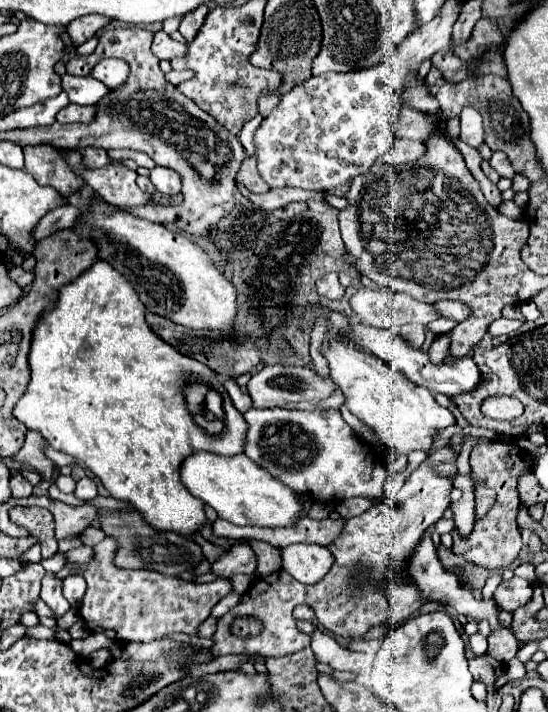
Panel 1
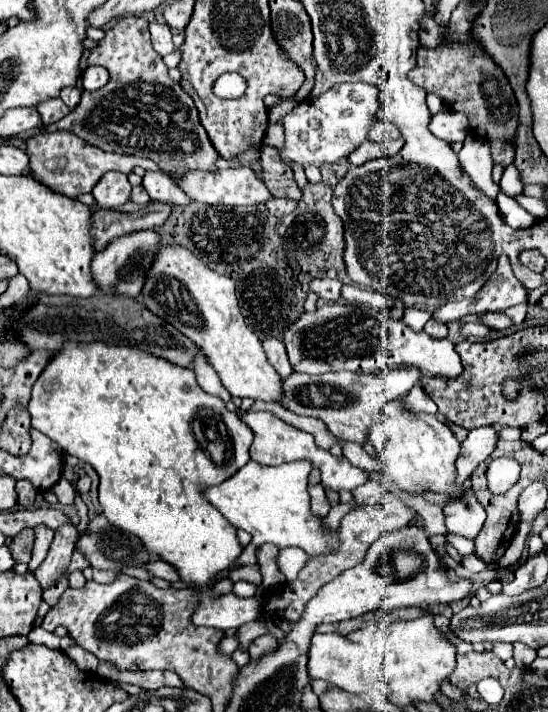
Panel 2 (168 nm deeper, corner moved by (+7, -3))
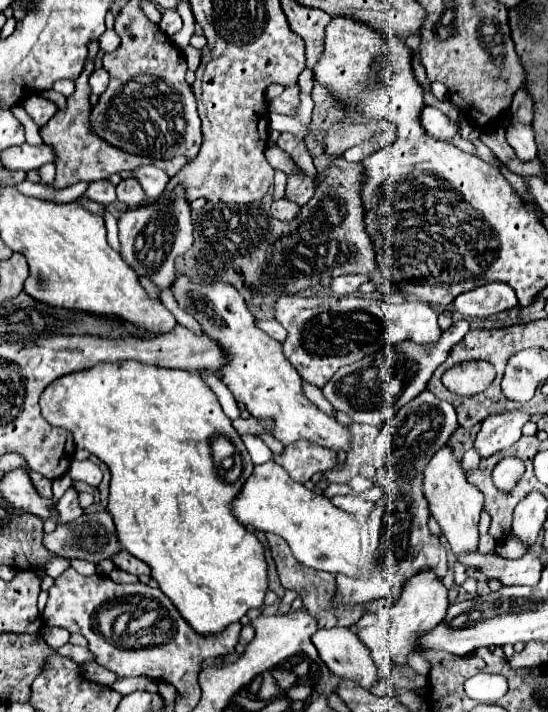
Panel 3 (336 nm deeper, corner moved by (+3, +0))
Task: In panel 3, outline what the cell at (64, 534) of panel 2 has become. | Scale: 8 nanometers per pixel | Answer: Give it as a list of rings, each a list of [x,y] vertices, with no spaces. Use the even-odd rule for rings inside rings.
[[[70,486],[64,496],[58,500],[58,512],[60,512],[60,522],[72,522],[76,520],[78,516],[82,516],[82,508],[80,508],[80,502],[78,502],[78,490],[74,486]]]

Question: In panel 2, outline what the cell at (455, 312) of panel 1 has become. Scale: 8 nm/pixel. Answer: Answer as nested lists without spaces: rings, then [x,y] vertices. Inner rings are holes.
[[[482,313],[482,315],[478,315],[478,319],[482,321],[482,323],[486,323],[488,327],[492,327],[492,329],[506,329],[506,327],[510,327],[512,325],[512,321],[504,315],[504,313]]]

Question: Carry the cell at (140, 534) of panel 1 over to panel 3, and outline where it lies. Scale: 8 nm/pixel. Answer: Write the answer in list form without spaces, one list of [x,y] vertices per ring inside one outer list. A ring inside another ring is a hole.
[[[84,512],[80,518],[76,518],[76,522],[70,522],[68,526],[64,526],[62,522],[58,522],[56,530],[44,534],[42,538],[44,546],[58,554],[64,556],[68,560],[72,558],[82,558],[82,560],[90,560],[90,562],[102,562],[106,558],[112,558],[116,552],[122,550],[118,538],[116,538],[116,528],[114,528],[114,520],[108,512]]]

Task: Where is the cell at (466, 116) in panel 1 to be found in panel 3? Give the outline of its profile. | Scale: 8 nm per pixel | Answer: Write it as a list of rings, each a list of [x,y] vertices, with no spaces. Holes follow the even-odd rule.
[[[426,106],[422,110],[420,124],[424,126],[428,136],[438,138],[438,140],[452,140],[452,136],[456,134],[456,126],[448,120],[448,116],[432,106]]]

